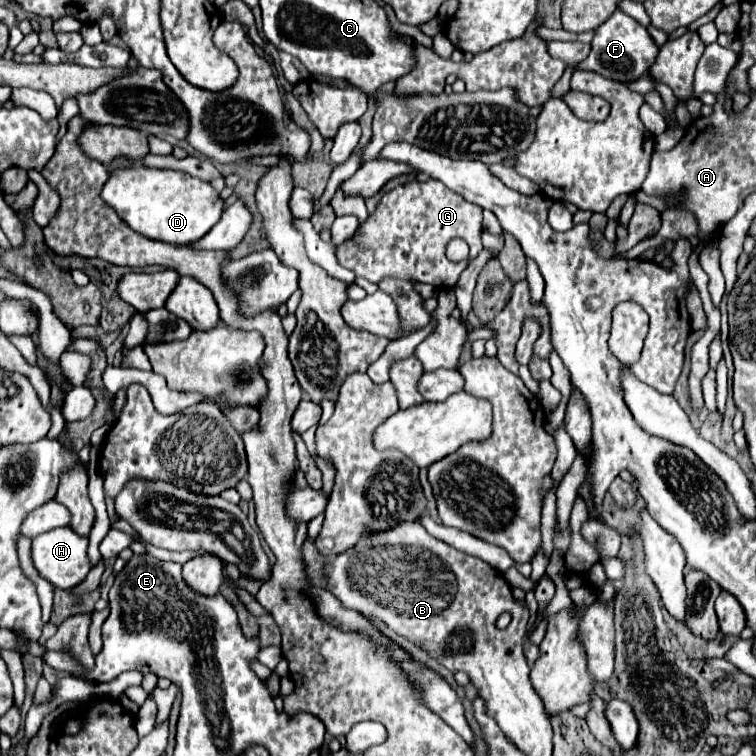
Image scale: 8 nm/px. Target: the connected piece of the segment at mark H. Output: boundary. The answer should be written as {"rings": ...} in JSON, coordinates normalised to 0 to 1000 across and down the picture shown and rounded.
{"rings":[[[78,697],[62,705],[54,705],[44,713],[44,745],[49,750],[49,755],[73,776],[78,779],[97,779],[104,771],[110,771],[110,766],[115,763],[115,758],[120,755],[120,745],[115,737],[115,721],[118,713],[99,705],[94,697]]]}

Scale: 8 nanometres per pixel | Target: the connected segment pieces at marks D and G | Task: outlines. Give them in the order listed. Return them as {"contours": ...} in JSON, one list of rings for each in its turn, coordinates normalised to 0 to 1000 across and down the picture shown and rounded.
{"contours":[[[[192,218],[149,226],[144,242],[139,242],[134,253],[134,261],[181,308],[224,324],[253,324],[263,319],[292,290],[295,282],[295,263],[279,247],[279,242],[242,226],[205,224]]],[[[567,237],[562,242],[538,242],[507,258],[496,282],[472,303],[470,313],[446,329],[446,345],[472,366],[483,366],[493,374],[517,364],[573,374],[578,382],[597,382],[618,353],[618,345],[594,345],[589,337],[591,321],[607,313],[618,319],[623,329],[620,340],[631,340],[639,329],[636,292],[639,276],[610,263],[610,258],[591,250],[583,239]]]]}

